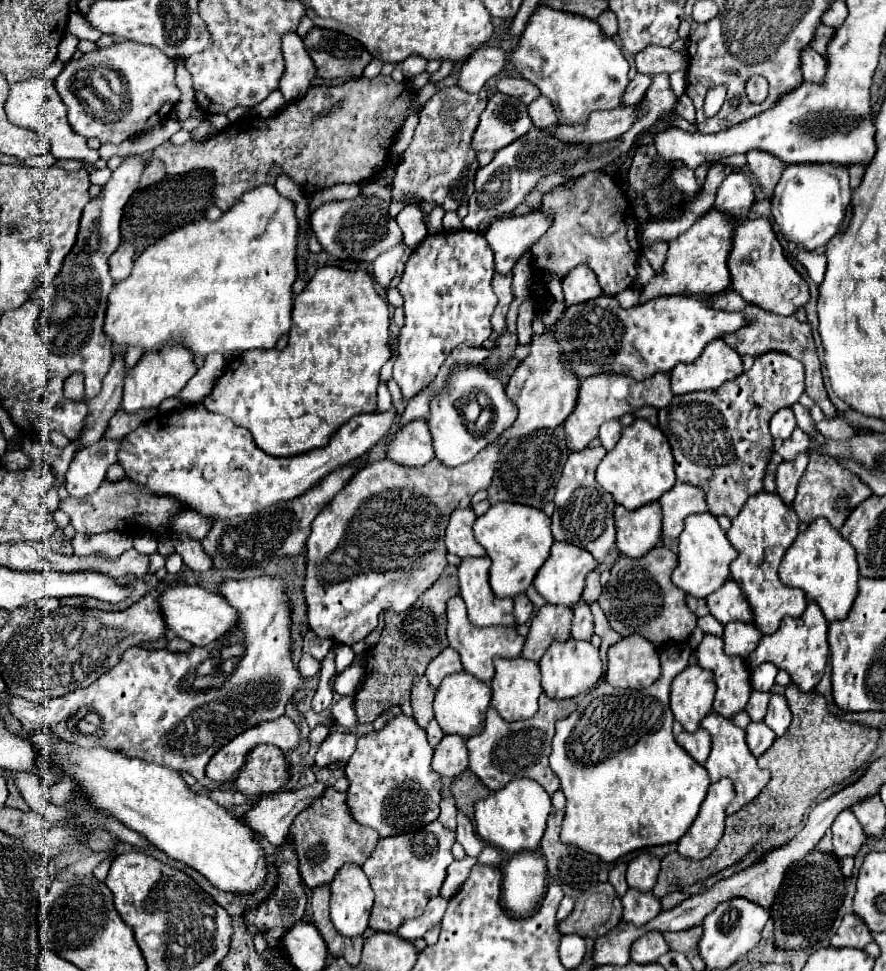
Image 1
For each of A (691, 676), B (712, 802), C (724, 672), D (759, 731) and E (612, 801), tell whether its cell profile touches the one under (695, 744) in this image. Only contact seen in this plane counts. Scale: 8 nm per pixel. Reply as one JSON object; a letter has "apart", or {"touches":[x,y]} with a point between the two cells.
{"A":{"touches":[691,731]},"B":"apart","C":"apart","D":"apart","E":{"touches":[687,752]}}

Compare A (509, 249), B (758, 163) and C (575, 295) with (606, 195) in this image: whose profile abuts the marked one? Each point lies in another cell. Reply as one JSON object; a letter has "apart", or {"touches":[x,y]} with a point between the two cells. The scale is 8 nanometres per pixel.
{"A":{"touches":[547,228]},"B":"apart","C":{"touches":[593,273]}}

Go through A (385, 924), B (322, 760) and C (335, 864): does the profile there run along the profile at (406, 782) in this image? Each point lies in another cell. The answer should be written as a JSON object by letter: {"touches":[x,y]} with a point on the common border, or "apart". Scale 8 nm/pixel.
{"A":{"touches":[410,831]},"B":{"touches":[353,750]},"C":{"touches":[358,821]}}

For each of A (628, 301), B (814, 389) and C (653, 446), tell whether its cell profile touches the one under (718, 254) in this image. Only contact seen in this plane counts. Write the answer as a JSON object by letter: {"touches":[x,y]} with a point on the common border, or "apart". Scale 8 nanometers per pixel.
{"A":{"touches":[639,295]},"B":{"touches":[719,293]},"C":"apart"}

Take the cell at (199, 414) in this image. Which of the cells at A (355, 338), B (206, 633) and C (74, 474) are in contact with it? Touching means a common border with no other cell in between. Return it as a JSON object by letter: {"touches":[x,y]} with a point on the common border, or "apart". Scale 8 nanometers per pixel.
{"A":{"touches":[269,453]},"B":"apart","C":{"touches":[117,450]}}

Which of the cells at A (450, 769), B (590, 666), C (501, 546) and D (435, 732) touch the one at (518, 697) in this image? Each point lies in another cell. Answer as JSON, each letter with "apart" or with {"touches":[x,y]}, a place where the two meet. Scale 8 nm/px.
{"A":"apart","B":{"touches":[540,677]},"C":"apart","D":"apart"}

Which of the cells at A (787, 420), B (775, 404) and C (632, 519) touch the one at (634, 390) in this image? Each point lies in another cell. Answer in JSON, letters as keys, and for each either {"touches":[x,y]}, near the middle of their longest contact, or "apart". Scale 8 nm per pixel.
{"A":"apart","B":{"touches":[667,404]},"C":"apart"}

